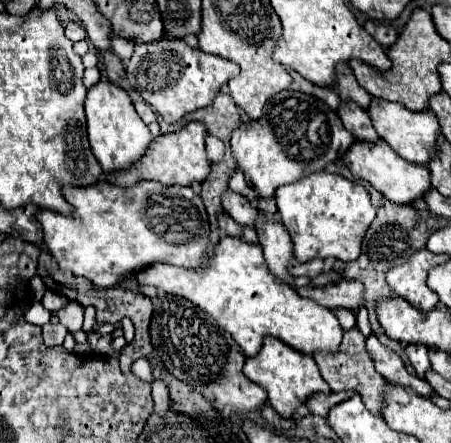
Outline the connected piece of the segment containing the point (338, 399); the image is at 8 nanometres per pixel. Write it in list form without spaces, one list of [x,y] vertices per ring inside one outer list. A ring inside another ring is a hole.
[[[342,391],[342,393],[330,393],[330,395],[314,393],[314,395],[310,395],[310,397],[306,399],[306,407],[310,409],[310,413],[326,417],[328,411],[330,411],[336,403],[342,403],[342,401],[346,401],[348,397],[352,397],[352,393],[348,393],[348,391]]]

